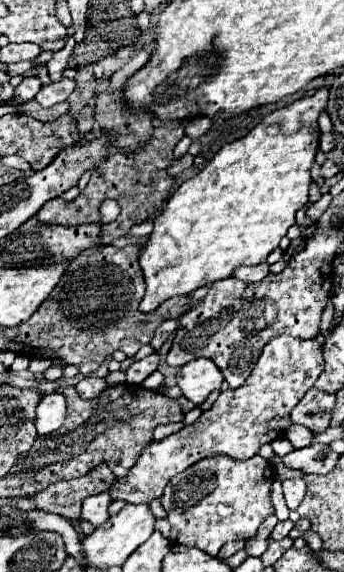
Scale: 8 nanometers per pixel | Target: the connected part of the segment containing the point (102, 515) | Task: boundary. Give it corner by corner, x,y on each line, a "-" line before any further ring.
108,492
104,494
96,494
96,496
88,496
84,502
82,502
82,514
80,514
80,520
88,520
92,522
94,526
100,526
108,520
108,506
110,506
112,498

